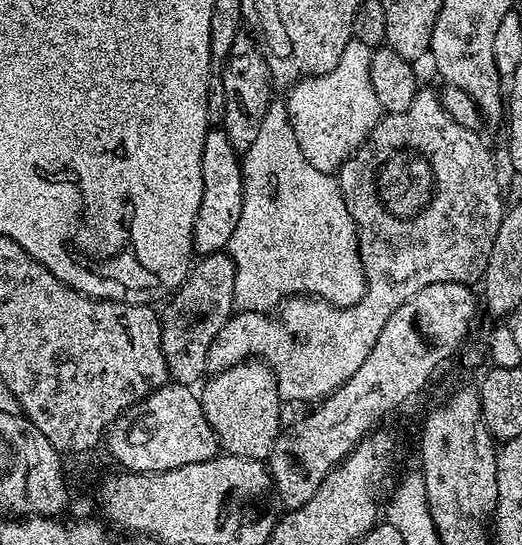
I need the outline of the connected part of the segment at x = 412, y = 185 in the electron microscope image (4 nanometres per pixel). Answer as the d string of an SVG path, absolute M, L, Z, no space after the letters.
M417 88L414 103L410 103L406 111L381 116L365 141L338 170L340 189L356 224L360 244L365 284L362 299L353 305L332 305L315 295L285 297L278 306L280 321L275 321L268 313L233 312L226 327L222 327L214 343L210 343L208 373L221 373L243 361L259 359L272 368L281 402L319 403L366 363L366 355L370 355L374 343L378 343L386 319L390 319L410 295L430 283L479 282L506 208L492 153L484 146L480 135L475 129L454 123L454 119L446 115L435 88Z

